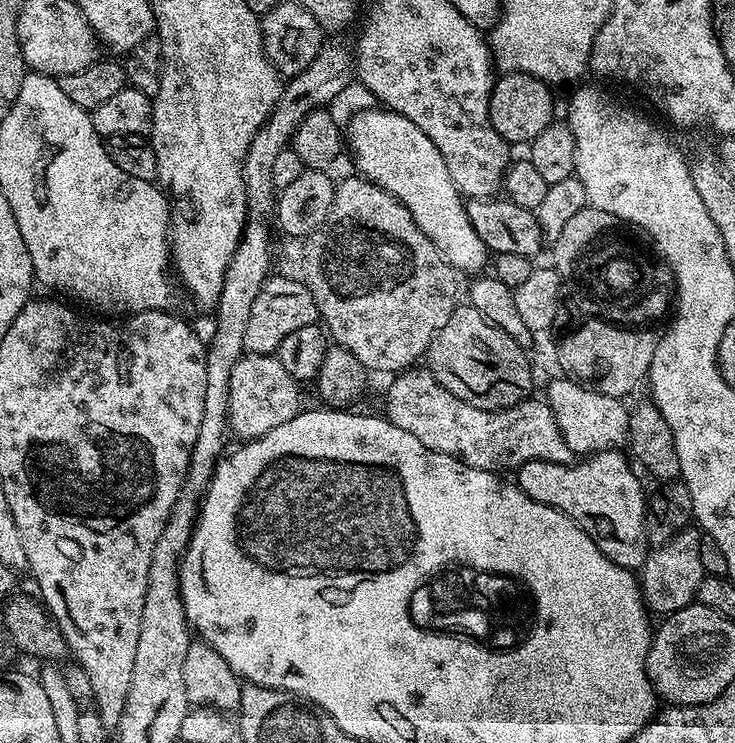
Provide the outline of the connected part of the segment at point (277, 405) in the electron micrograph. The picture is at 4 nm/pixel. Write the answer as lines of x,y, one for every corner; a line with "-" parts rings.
245,354
230,370
230,394
228,395
228,427
241,441
257,440
262,434
274,430
274,426
282,426
282,422
290,422
302,410
300,404
301,385
290,374
286,374
286,366
275,355
253,356

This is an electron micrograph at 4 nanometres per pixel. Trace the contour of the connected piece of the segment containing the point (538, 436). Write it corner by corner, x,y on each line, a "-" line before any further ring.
413,366
393,375
391,380
392,385
384,396
383,415
394,426
414,434
430,450
450,454
450,458
466,466
497,474
507,473
507,468
520,468
531,460
573,463
574,453
566,438
562,438
562,430
558,430
558,422
543,399
529,398
501,412
491,412
454,398
424,366

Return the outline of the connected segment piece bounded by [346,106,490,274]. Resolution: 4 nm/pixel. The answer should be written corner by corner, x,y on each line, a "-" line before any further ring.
383,106
367,108
348,121
346,144
352,147
355,171
398,198
398,202
410,210
418,230
434,242
450,267
460,274
480,274
489,267
488,247
482,238
478,238
474,226
470,226
465,197
454,186
454,178
450,178
450,170
446,170
438,146
434,146
434,142
430,142
430,138
426,138
410,118
389,112

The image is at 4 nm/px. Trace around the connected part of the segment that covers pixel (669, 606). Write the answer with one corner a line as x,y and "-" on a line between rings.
699,527
684,528
674,538
664,544
657,544
648,553
644,564
638,570
640,591
644,594
644,602
649,613
663,618
693,603
698,594
698,586
702,586
705,570
702,566
702,532

